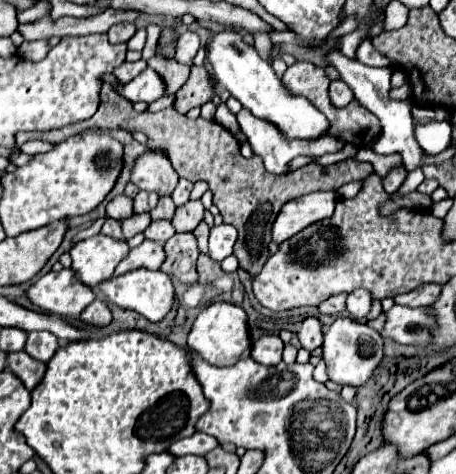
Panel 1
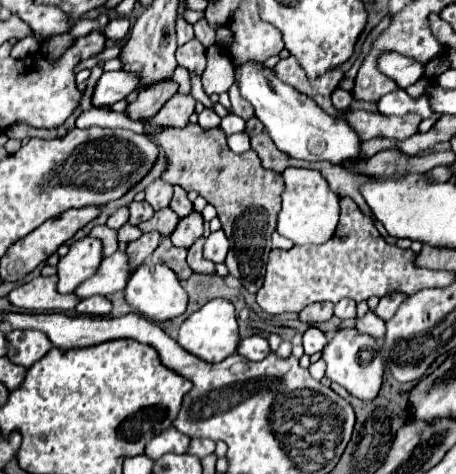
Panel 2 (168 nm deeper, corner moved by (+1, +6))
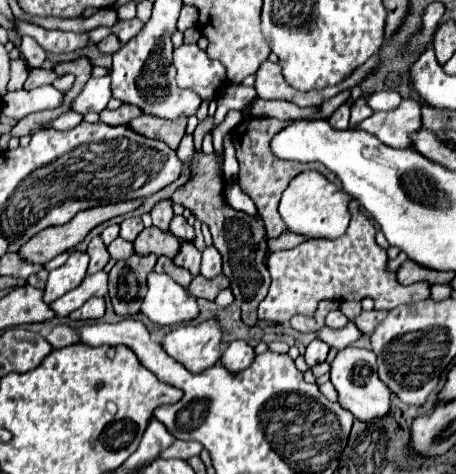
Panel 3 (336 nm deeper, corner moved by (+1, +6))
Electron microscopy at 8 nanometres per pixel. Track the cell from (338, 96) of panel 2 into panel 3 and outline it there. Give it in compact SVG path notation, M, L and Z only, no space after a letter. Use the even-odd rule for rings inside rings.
M344 102L344 104L330 116L328 122L330 122L334 128L344 130L344 128L348 128L348 120L350 120L350 104Z

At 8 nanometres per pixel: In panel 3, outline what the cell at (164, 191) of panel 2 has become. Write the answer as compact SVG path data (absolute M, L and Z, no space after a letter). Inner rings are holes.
M164 198L164 200L156 202L156 206L150 212L150 216L154 220L154 226L158 226L162 230L168 230L168 224L172 220L172 214L174 212L172 212L172 200L170 198Z

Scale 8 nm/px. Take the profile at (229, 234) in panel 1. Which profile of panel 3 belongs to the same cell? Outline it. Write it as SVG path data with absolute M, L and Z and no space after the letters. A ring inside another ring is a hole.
M208 246L202 252L202 270L200 270L206 278L214 278L216 274L222 272L222 256L214 246Z

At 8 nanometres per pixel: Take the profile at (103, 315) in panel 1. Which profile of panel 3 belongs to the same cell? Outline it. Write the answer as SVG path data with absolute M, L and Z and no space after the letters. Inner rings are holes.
M90 298L84 302L84 306L80 306L78 310L74 310L70 314L72 320L100 320L106 312L106 302L104 298Z

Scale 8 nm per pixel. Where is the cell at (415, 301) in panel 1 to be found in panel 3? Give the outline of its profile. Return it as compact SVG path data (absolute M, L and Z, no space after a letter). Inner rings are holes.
M370 310L370 312L362 312L358 318L354 318L354 322L356 322L356 326L358 326L364 334L370 334L386 316L388 316L388 312Z

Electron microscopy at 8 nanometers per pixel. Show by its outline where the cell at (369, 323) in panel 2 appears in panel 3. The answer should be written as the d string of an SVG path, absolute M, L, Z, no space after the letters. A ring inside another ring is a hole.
M348 322L346 328L330 328L330 326L324 326L320 332L318 332L318 338L324 340L328 346L334 346L338 350L354 344L358 338L362 338L364 334L358 332L358 328L354 328L354 322Z

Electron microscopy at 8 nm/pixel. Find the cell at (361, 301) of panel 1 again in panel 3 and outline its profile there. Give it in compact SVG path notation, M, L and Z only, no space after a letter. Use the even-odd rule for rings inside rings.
M334 310L326 316L326 324L332 326L332 328L344 328L348 324L348 318L340 310Z

